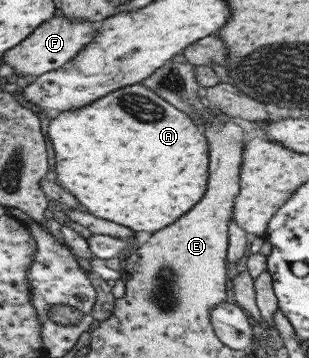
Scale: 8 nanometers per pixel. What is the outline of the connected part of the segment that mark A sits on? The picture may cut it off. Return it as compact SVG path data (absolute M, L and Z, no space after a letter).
M139 83L114 90L89 106L83 106L83 110L53 114L48 122L47 138L53 148L55 178L59 184L63 184L87 214L131 231L154 233L162 230L197 204L205 192L208 144L205 144L201 128L184 112L163 102Z

